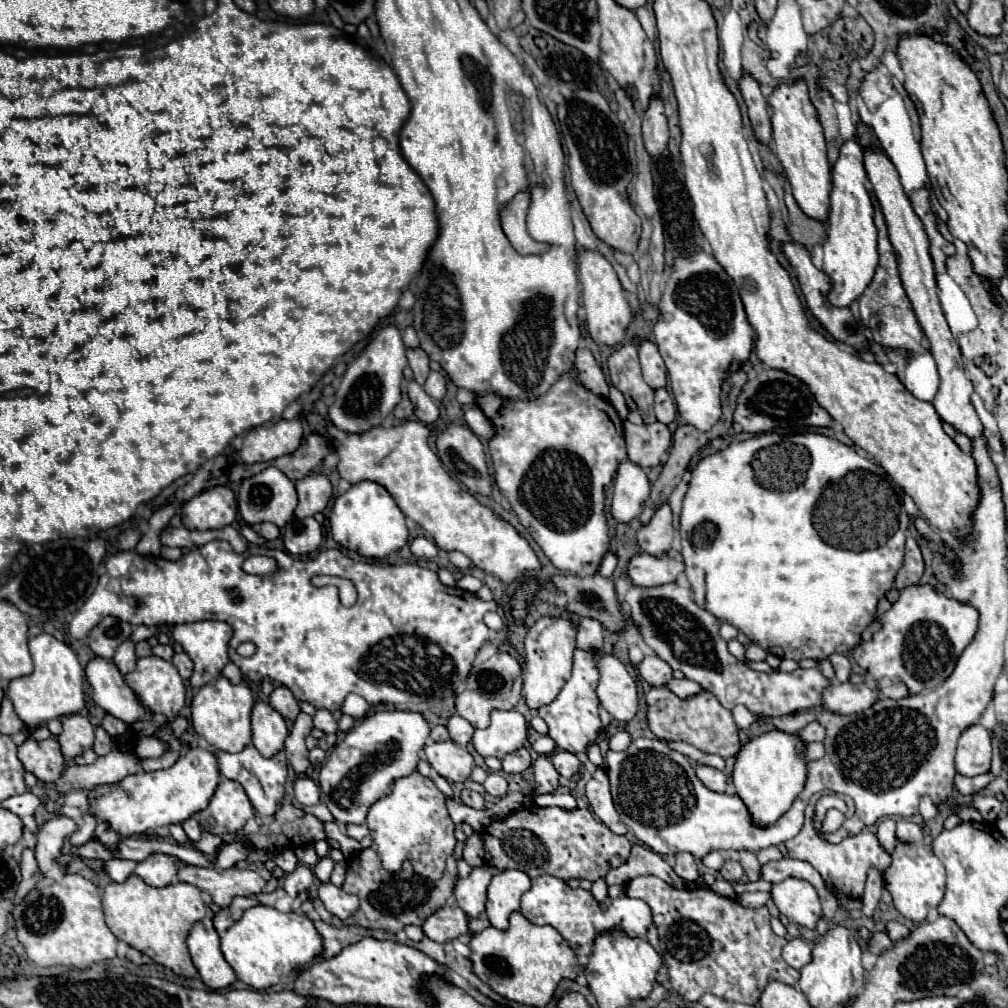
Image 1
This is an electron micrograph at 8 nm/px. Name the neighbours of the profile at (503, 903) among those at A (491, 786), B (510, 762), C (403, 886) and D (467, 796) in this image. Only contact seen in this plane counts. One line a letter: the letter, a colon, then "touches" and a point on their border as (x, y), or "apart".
A: apart
B: apart
C: apart
D: apart

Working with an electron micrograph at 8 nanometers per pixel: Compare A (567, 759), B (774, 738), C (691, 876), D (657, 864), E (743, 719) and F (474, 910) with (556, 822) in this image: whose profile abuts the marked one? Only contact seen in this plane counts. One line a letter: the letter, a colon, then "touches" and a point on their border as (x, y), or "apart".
A: apart
B: apart
C: apart
D: touches (621, 864)
E: apart
F: touches (493, 866)

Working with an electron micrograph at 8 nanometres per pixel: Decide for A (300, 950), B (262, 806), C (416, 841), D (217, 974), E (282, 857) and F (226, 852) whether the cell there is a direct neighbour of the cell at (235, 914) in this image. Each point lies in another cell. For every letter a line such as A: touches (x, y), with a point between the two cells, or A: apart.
A: touches (240, 917)
B: apart
C: apart
D: touches (216, 930)
E: apart
F: apart

